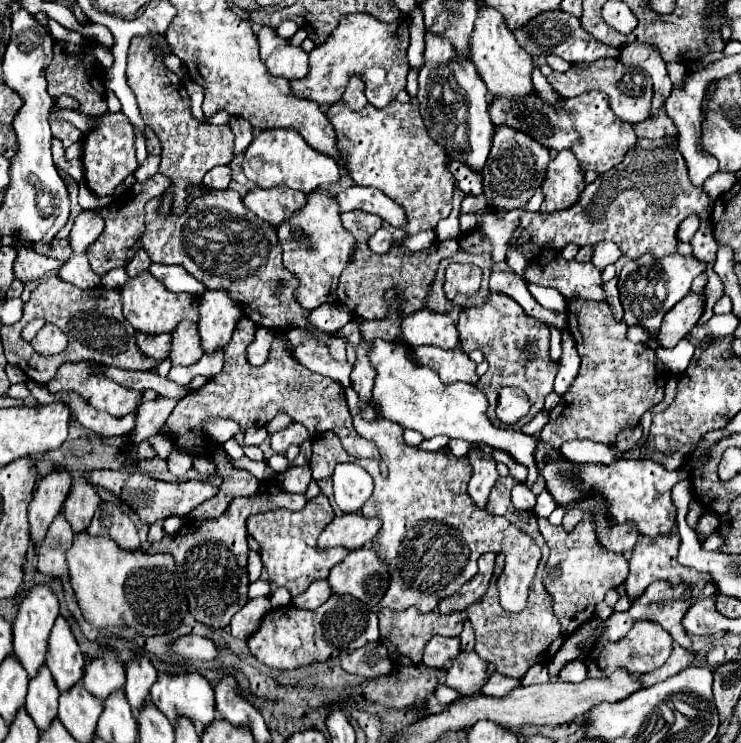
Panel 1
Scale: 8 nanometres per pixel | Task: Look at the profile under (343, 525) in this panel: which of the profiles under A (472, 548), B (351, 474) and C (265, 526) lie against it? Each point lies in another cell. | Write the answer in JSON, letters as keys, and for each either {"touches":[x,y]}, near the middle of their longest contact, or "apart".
{"A":{"touches":[380,524]},"B":{"touches":[352,512]},"C":{"touches":[328,547]}}

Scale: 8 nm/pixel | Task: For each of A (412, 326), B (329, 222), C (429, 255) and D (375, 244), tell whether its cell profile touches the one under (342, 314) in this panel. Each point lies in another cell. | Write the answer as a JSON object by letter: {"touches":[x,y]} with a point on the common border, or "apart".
{"A":"apart","B":{"touches":[321,305]},"C":{"touches":[347,308]},"D":"apart"}

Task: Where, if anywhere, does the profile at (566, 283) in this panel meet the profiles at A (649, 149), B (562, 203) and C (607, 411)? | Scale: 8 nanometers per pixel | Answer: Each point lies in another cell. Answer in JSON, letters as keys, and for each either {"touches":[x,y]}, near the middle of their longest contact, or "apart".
{"A":{"touches":[551,248]},"B":"apart","C":{"touches":[586,299]}}

